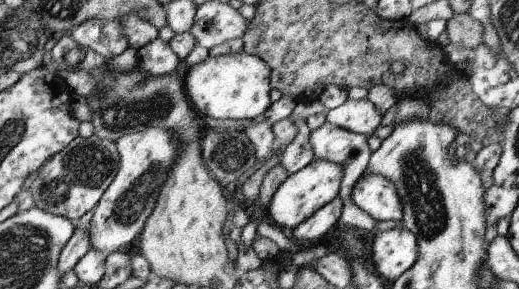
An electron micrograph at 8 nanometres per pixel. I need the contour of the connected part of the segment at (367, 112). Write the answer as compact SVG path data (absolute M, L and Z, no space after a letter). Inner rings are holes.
M346 98L341 106L325 113L326 123L359 135L372 134L382 116L367 98Z

